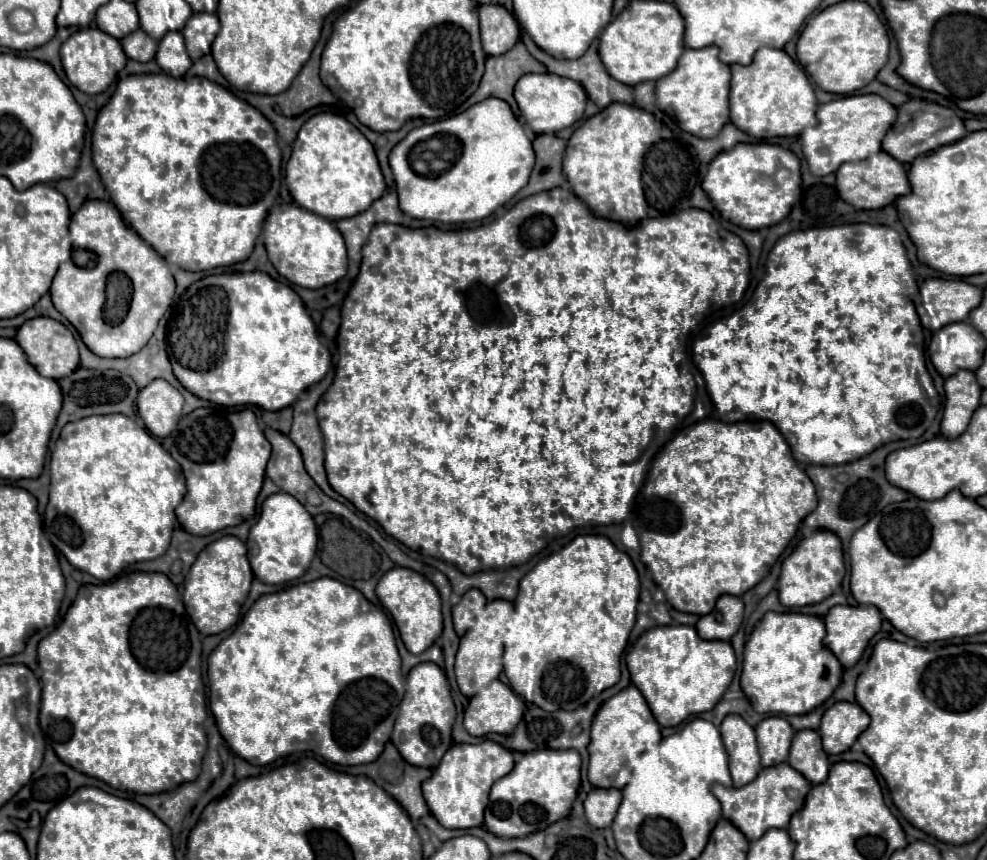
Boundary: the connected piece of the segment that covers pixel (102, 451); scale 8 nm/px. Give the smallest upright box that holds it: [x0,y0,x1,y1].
[43,414,185,582]

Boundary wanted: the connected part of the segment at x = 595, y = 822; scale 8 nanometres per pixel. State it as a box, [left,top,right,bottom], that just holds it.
[585,788,621,828]

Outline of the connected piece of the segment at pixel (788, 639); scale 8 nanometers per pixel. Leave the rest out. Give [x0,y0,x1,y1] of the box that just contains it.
[741,612,843,714]

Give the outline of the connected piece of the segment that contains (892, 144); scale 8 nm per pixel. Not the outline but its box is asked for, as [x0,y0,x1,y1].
[883,100,967,162]

